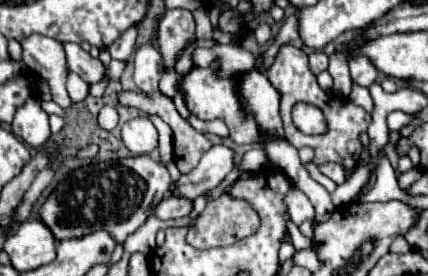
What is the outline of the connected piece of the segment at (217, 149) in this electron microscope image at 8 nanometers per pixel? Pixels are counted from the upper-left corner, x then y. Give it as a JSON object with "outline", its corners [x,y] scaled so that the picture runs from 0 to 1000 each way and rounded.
{"outline":[[[521,518],[498,525],[442,627],[423,634],[414,678],[432,714],[465,714],[470,699],[507,678],[549,605],[549,547]]]}

